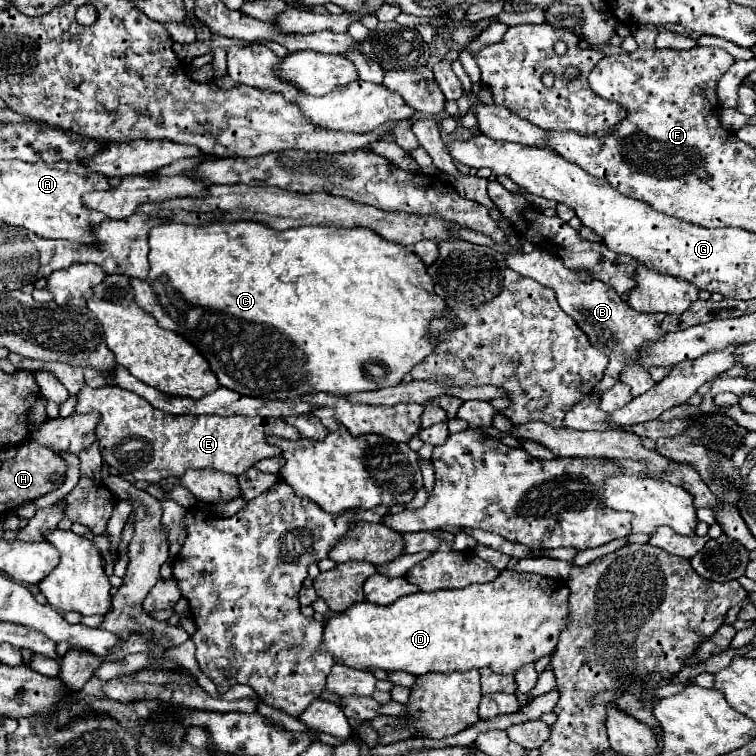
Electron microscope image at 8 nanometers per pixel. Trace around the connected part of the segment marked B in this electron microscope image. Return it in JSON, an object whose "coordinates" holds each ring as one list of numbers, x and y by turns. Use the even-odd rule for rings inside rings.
{"coordinates":[[534,250,530,254,516,252,516,254,506,254,504,260,506,260,506,266,512,268,514,272,552,288,558,294,560,308,568,316,574,318,574,322,588,336,590,344,594,348,598,348,610,360,602,382,594,388,596,394,604,394,606,390,610,390,616,384,616,380,620,378,620,370,642,354,640,348,646,342,656,342,666,336,666,330,662,330,664,314,644,316,640,312,632,312,632,308,628,308,628,304,608,284,604,284,600,280,582,282,572,270,564,268,564,264,558,260,558,256,552,256,550,252,544,252,544,250]]}

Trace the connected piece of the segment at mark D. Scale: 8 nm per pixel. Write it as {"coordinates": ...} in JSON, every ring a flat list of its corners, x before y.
{"coordinates":[[502,570,496,580,486,582,486,584,472,584,472,586,456,588,456,590,416,592,416,594,402,596,402,598,398,598,396,602,392,602,388,606,378,606,378,604,372,604,372,602,358,602,352,608,348,608,346,612,334,614,326,622,326,626,324,626,324,642,322,642,320,648,332,652,336,656,338,664,344,664,344,666,350,666,350,668,360,668,360,670,368,670,370,666,376,666,376,668,382,668,386,672,406,670,406,672,410,672,414,676,420,676,420,674,428,674,428,672,466,672,466,670,472,670,472,668,480,670,484,666,490,666,498,674,516,674,518,668,522,668,524,664,532,664,532,662,536,662,536,660,540,660,544,656,550,656,556,650,558,636,566,628,564,626,566,624,566,616,570,614,570,610,568,610,568,596,570,596,570,590,568,590,564,580,544,578,544,576,538,576,538,574,518,574,514,570]]}

